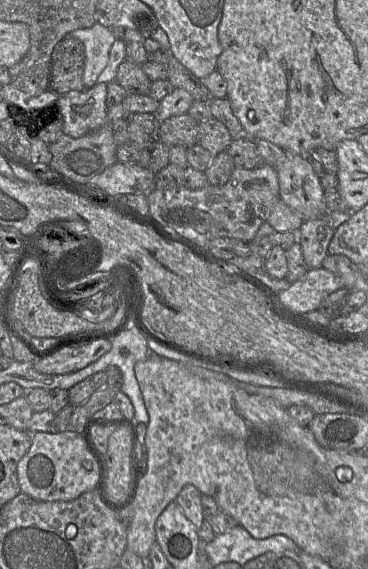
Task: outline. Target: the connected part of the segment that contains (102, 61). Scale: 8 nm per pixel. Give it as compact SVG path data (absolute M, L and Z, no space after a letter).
M96 22L91 28L75 30L68 35L77 38L84 45L83 82L85 88L91 88L108 64L109 52L116 40L115 31Z

